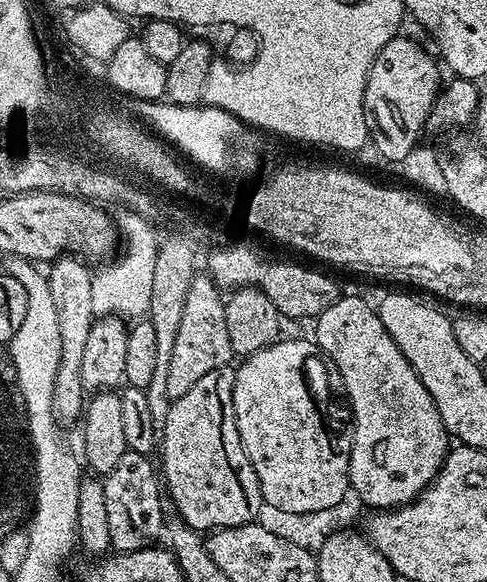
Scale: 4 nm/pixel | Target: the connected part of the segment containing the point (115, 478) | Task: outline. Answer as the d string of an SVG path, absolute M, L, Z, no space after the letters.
M128 449L120 461L116 461L116 467L109 471L102 479L104 489L104 509L108 509L108 533L110 534L110 546L115 552L139 551L151 546L162 533L162 505L164 491L160 486L160 475L154 467L145 459L143 452L138 449Z

